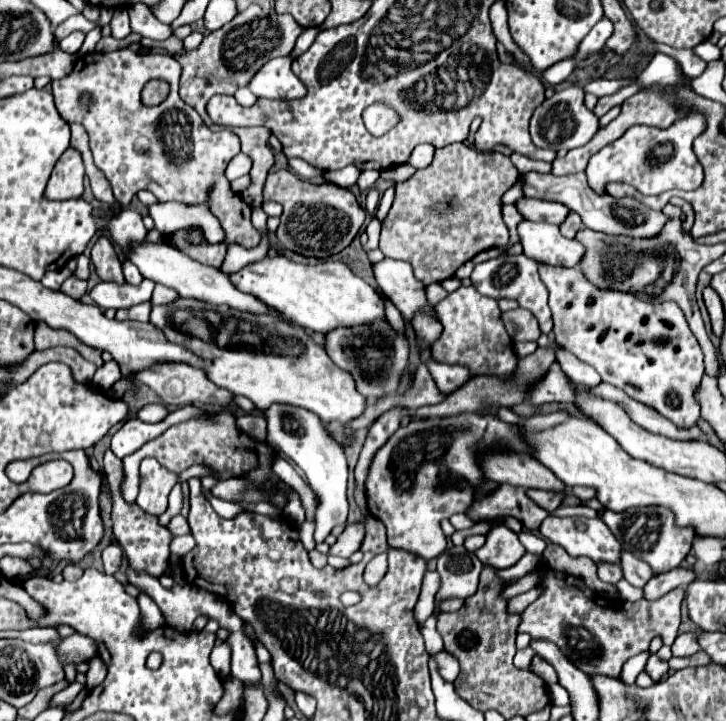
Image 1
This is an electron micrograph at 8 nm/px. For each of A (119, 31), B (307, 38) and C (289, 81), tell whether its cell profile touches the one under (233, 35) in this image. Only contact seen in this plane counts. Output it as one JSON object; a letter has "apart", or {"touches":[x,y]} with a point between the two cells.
{"A":"apart","B":{"touches":[295,41]},"C":{"touches":[265,63]}}

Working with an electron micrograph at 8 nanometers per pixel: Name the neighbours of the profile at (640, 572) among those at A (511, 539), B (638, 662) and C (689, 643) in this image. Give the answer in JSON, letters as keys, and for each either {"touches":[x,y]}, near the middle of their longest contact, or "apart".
{"A":"apart","B":"apart","C":"apart"}

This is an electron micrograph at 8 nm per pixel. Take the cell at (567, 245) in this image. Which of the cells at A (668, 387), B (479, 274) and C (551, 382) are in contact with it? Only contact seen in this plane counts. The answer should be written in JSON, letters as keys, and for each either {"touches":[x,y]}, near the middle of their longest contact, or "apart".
{"A":{"touches":[560,266]},"B":{"touches":[531,257]},"C":"apart"}

